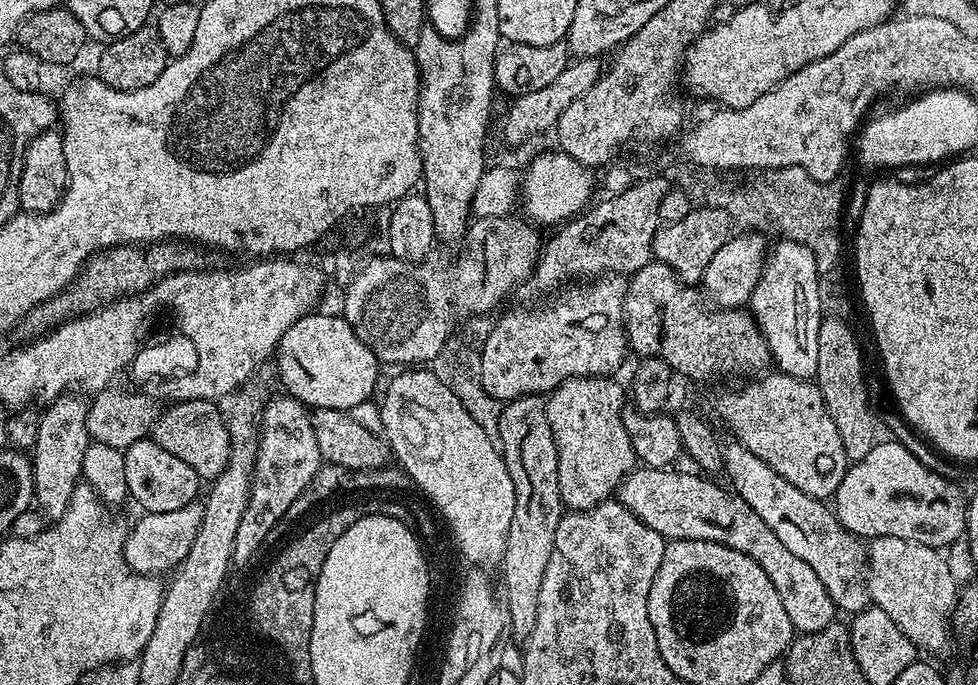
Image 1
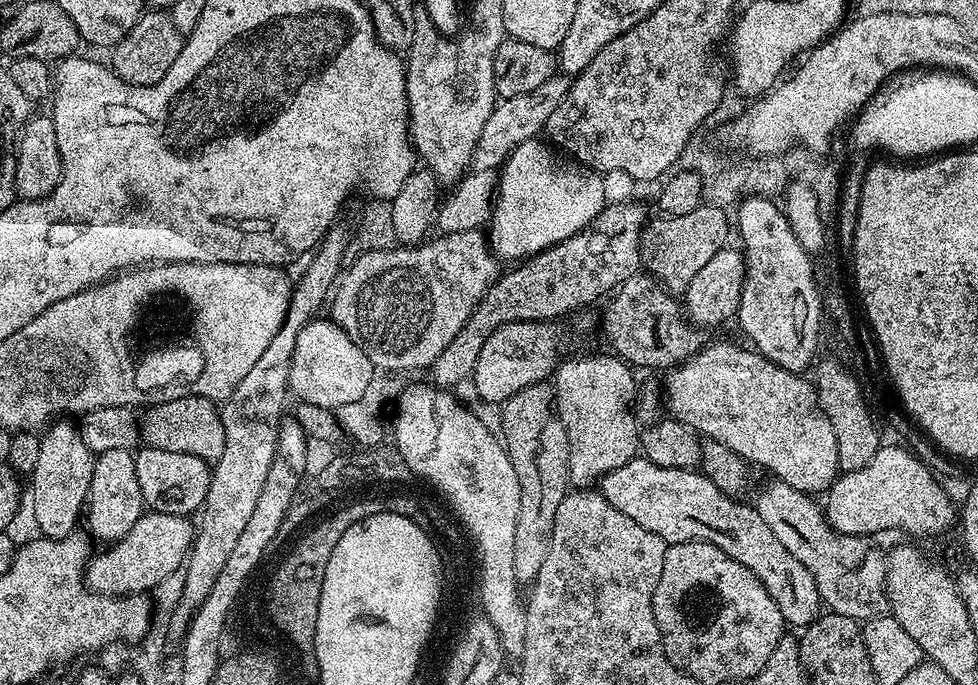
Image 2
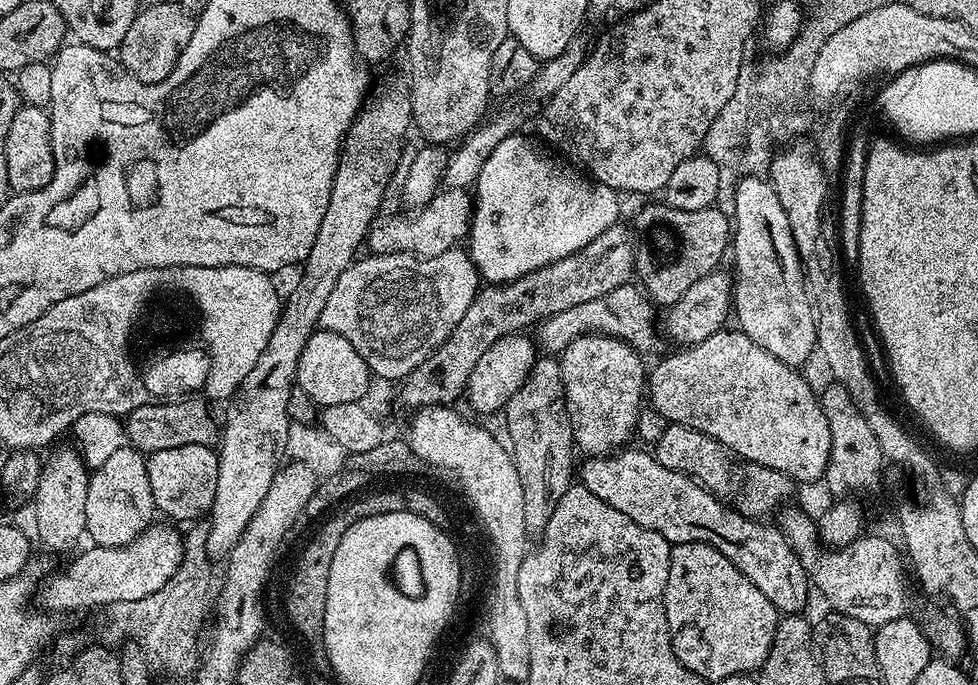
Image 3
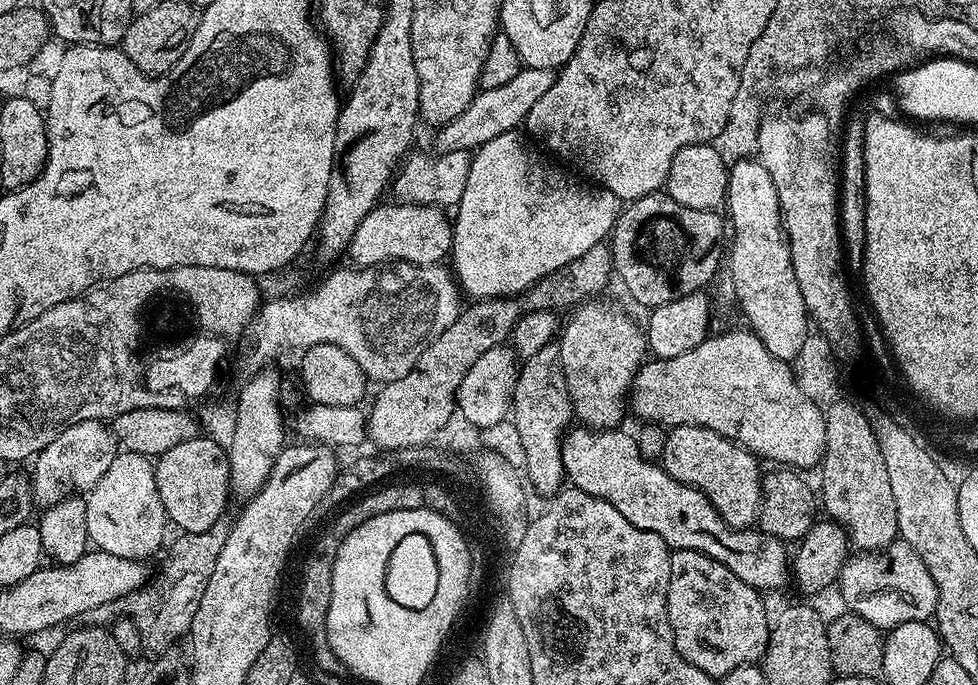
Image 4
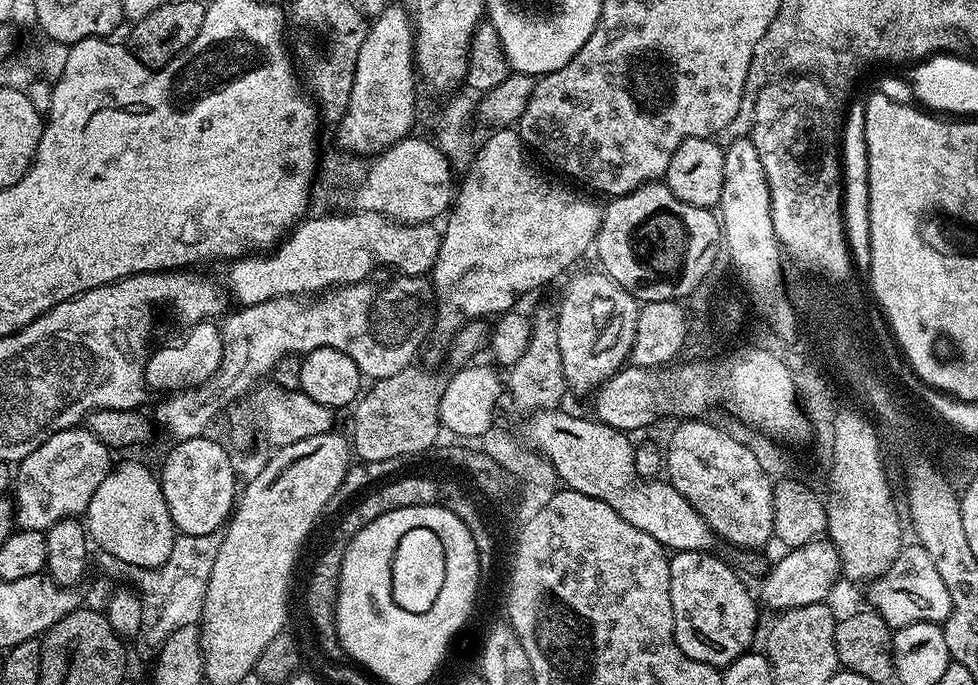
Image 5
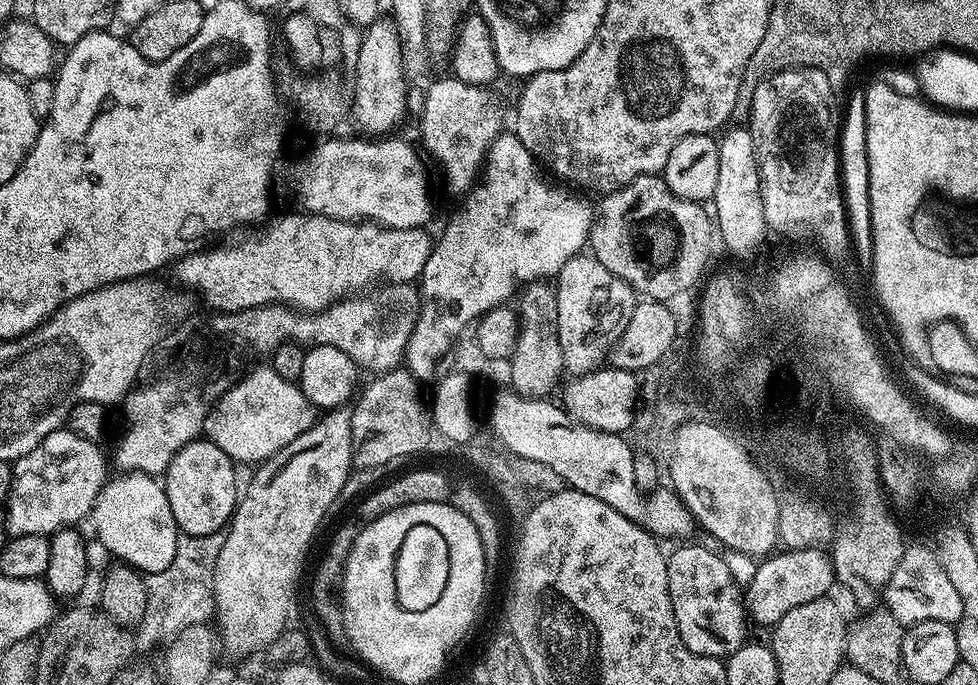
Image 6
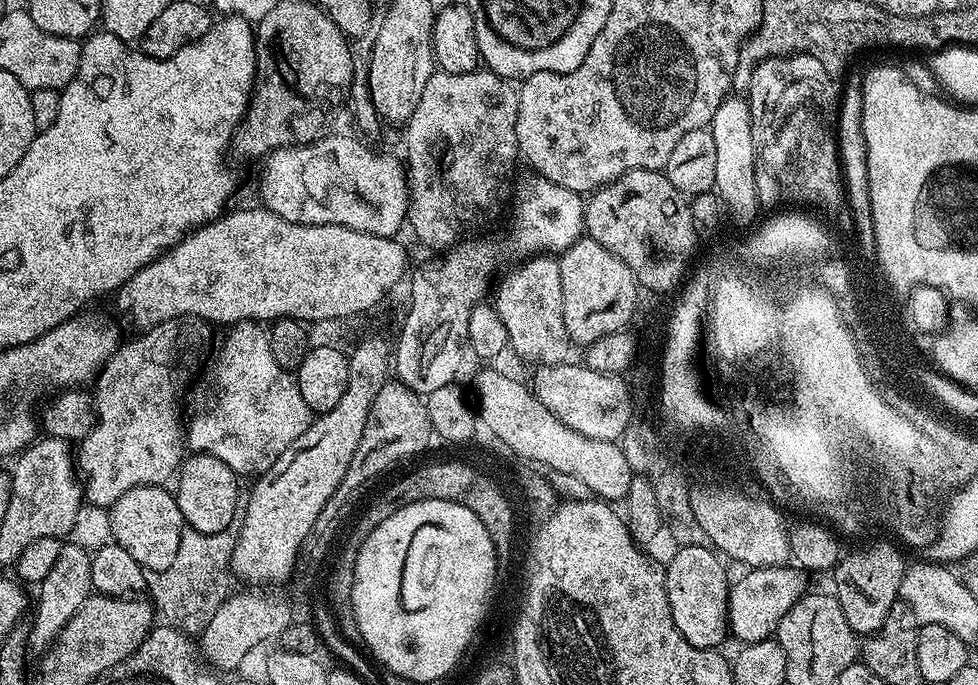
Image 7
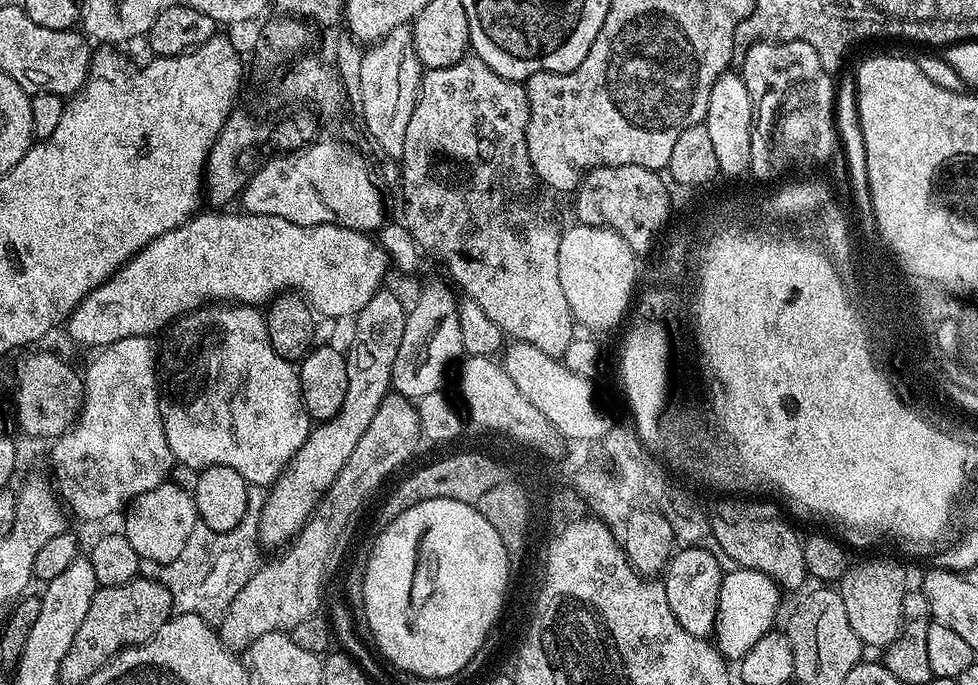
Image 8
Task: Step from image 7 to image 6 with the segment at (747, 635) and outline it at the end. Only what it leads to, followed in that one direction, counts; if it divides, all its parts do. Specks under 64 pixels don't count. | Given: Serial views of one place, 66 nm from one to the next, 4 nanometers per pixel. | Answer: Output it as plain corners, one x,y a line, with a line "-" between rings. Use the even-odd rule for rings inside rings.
819,548
810,550
780,550
767,558
761,559
752,576
748,588
746,584
746,612
756,624
774,626
794,606
802,606
802,602
814,602
818,598
828,596
836,584
836,574
832,571
832,561

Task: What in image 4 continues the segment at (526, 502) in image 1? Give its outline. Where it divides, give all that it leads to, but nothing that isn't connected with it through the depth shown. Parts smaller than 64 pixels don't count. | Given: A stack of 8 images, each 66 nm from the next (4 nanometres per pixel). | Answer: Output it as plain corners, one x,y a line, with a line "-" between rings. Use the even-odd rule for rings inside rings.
559,343
547,344
519,365
512,391
510,419
518,430
518,438
522,438
522,450
526,452
522,472
527,483
530,488
532,483
533,490
543,498
555,496
566,484
560,441
574,420
572,400
568,397
566,378
560,365

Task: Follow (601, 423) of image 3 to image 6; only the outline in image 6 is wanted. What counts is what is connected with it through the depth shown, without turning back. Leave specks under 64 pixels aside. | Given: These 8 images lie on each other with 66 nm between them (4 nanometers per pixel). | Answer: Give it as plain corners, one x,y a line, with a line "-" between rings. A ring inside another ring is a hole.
591,254
570,258
555,277
554,287
558,302
558,342
562,342
565,369
569,373
579,374
601,367
609,348
616,344
616,339
622,334
622,330
626,330
626,322
630,322
634,314
638,303
637,293
633,292
625,280
612,274

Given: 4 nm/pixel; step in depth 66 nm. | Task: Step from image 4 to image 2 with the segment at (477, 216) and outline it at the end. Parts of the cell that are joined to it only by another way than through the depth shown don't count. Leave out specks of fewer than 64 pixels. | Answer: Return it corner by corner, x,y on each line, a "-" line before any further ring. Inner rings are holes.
543,139
522,142
504,161
498,176
498,195
494,201
490,227
486,232
493,252
501,261
523,262
551,248
553,244
577,236
583,228
592,224
606,207
609,197
607,198
608,192
604,189
604,180
605,177
601,173
585,168
583,164
577,164
555,147
549,146

